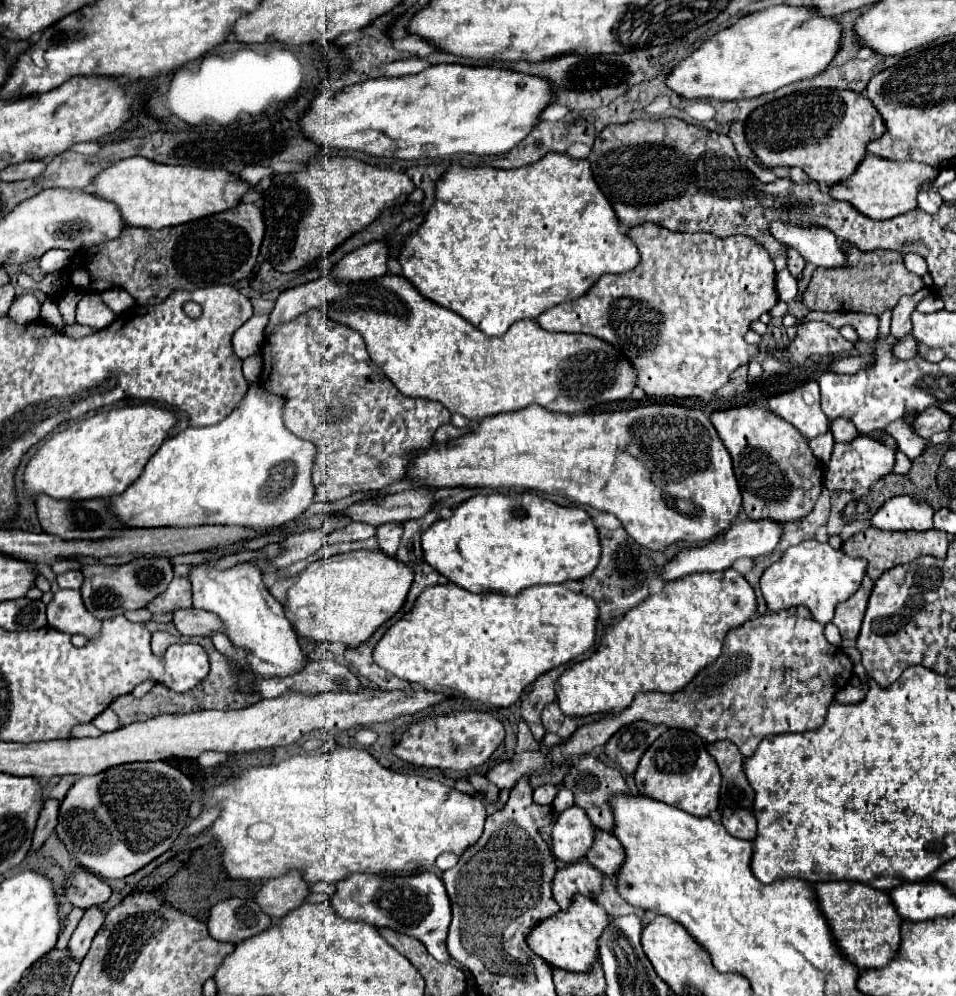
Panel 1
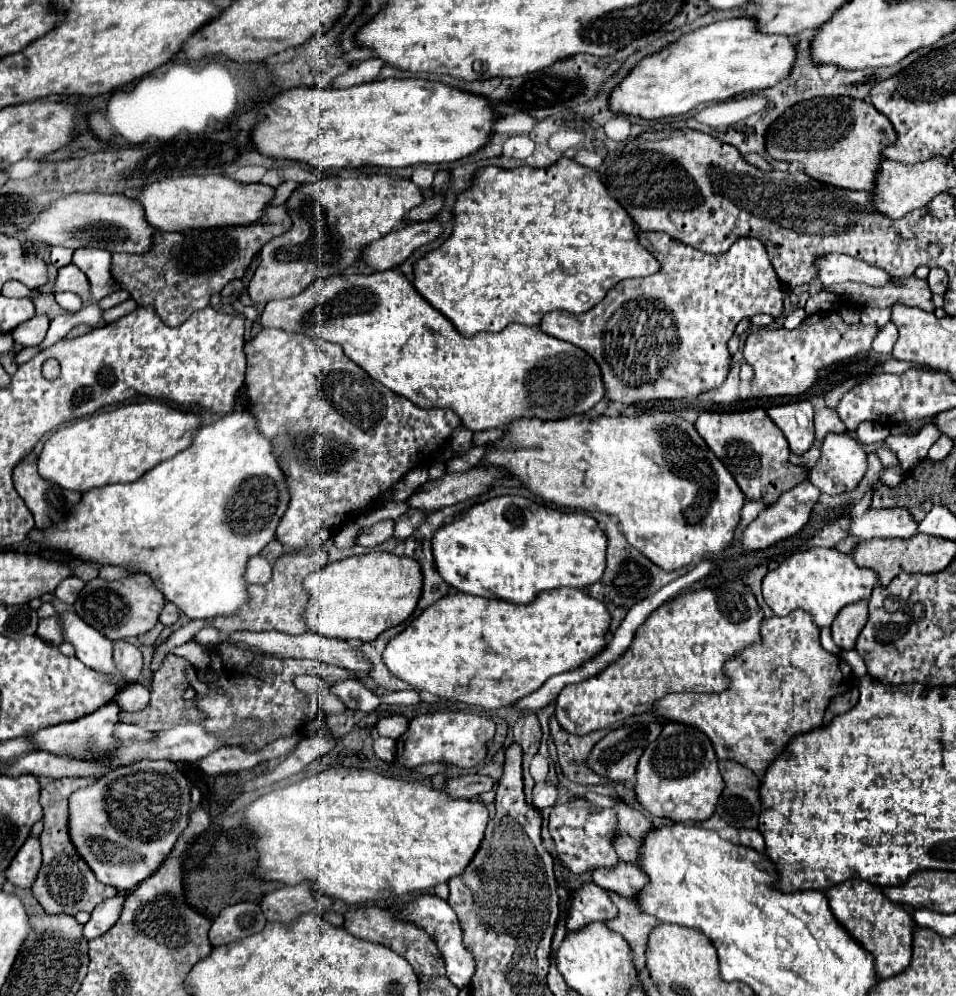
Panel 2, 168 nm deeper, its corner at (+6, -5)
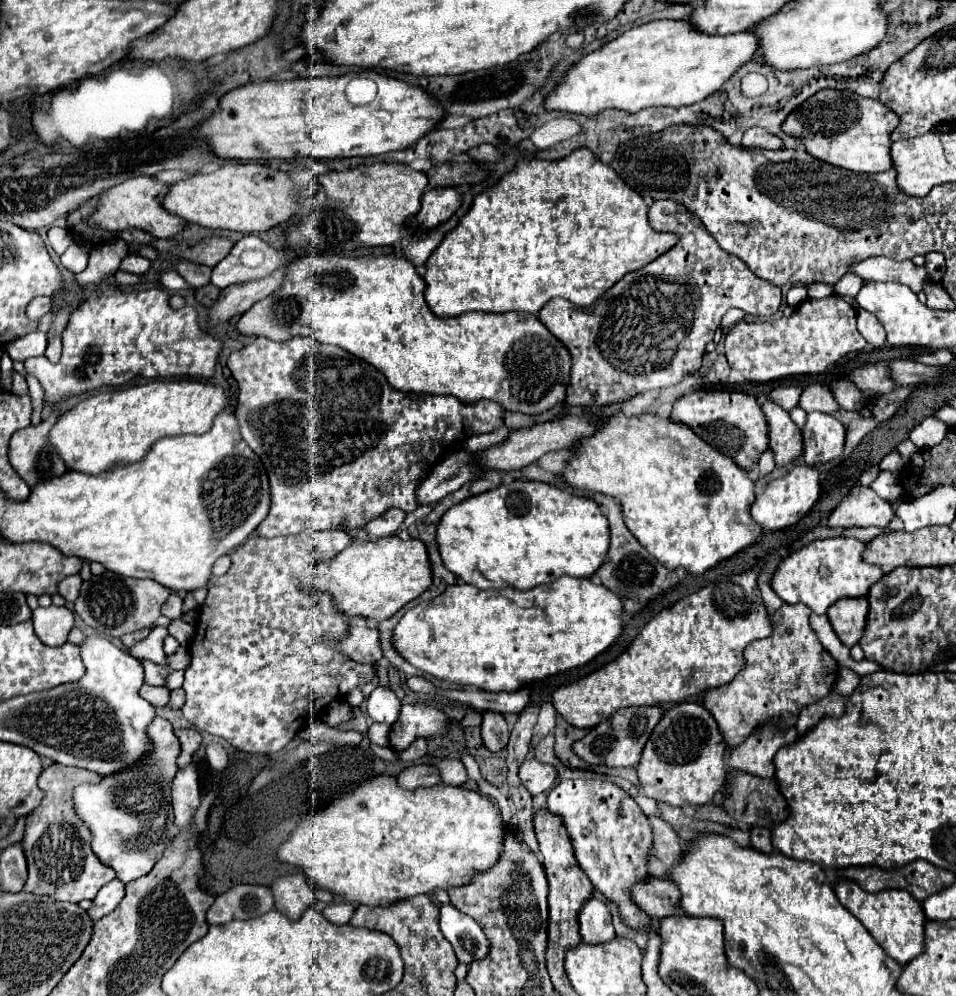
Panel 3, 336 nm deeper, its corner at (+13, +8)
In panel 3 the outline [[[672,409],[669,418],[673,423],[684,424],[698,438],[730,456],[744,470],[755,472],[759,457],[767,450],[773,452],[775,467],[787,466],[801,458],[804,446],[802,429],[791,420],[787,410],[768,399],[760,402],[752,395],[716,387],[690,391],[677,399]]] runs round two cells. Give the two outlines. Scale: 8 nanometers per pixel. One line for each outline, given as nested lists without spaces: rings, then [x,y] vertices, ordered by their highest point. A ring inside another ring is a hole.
[[[717,387],[690,391],[677,399],[672,409],[669,418],[673,423],[684,424],[698,438],[718,452],[730,456],[744,470],[755,472],[759,457],[768,450],[768,427],[761,411],[761,402],[752,395],[719,390]]]
[[[768,399],[761,402],[768,427],[768,450],[773,452],[775,467],[784,467],[801,458],[803,452],[802,429],[791,420],[789,412]]]

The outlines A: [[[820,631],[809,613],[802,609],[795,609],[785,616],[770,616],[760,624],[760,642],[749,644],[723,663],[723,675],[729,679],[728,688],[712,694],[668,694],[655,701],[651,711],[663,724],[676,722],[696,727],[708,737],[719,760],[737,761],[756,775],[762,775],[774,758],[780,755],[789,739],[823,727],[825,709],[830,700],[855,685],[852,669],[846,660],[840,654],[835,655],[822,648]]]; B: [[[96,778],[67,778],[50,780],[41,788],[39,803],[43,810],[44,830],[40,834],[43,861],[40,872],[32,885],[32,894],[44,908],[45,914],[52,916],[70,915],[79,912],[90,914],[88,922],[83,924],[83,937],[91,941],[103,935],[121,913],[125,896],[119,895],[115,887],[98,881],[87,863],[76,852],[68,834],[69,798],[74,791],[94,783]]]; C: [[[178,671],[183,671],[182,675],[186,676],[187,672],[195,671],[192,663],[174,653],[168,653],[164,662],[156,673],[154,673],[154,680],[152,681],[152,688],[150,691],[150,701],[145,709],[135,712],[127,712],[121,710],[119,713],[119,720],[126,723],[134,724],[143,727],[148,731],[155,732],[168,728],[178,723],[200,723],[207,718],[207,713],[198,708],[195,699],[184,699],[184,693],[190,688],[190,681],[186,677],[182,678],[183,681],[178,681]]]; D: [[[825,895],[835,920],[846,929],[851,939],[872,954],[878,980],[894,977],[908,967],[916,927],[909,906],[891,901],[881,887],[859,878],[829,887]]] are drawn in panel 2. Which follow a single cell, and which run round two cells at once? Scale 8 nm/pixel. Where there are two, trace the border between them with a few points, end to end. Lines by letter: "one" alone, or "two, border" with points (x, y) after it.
A: one
B: two, border (118, 894), (102, 900), (88, 913)
C: one
D: one

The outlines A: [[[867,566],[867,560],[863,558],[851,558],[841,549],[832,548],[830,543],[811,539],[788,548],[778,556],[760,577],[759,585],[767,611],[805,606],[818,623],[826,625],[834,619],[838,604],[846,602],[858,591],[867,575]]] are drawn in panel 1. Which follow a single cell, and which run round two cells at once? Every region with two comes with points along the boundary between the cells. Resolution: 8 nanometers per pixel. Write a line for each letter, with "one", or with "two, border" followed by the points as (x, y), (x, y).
A: one

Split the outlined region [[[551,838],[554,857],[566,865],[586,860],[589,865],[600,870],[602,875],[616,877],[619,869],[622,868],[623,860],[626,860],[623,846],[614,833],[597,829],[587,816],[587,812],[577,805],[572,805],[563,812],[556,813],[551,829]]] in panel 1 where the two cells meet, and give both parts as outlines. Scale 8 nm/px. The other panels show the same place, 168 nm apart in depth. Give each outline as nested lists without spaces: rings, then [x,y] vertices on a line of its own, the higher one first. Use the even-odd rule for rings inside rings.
[[[577,805],[556,813],[551,829],[554,857],[566,865],[585,860],[586,853],[594,845],[596,831],[587,812]]]
[[[597,829],[594,845],[586,853],[585,860],[602,872],[602,875],[616,877],[623,860],[626,860],[625,851],[614,833],[603,832]]]

